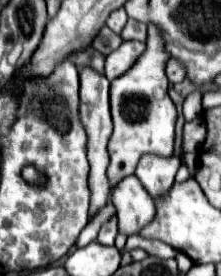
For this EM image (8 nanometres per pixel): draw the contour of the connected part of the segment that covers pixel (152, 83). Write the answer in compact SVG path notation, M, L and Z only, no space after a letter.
M149 26L147 50L135 62L135 66L111 82L111 116L113 116L113 134L109 138L109 180L115 186L121 178L135 172L135 166L141 154L153 152L161 156L173 154L175 140L175 120L177 110L167 94L167 78L165 78L165 62L169 54L165 54L165 42L161 42L161 30L157 26Z

